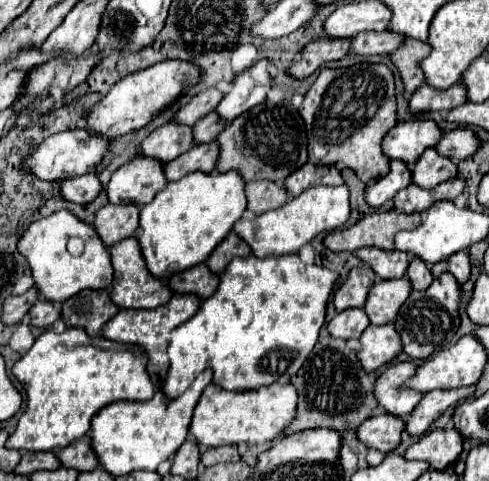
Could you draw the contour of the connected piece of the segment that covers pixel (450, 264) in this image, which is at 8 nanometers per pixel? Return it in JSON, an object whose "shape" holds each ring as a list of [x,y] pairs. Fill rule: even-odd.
{"shape":[[[468,251],[456,253],[454,257],[448,257],[448,261],[440,261],[440,265],[432,265],[434,277],[440,277],[446,271],[452,273],[460,285],[466,283],[470,277],[470,253]]]}

